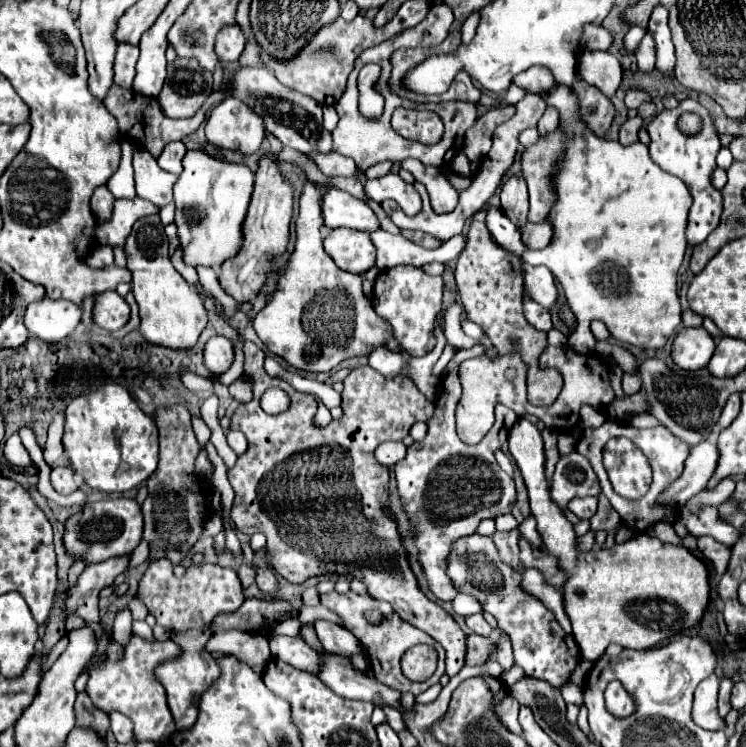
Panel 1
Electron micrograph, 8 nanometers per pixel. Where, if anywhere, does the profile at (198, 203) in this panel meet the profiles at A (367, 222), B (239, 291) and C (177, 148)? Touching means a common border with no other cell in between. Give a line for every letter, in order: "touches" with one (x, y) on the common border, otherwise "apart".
A: apart
B: touches (242, 224)
C: touches (181, 163)

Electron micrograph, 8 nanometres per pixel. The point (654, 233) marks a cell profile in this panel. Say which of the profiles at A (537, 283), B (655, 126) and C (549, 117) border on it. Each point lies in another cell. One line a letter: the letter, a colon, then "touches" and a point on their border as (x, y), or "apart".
A: touches (550, 270)
B: touches (682, 181)
C: touches (557, 113)

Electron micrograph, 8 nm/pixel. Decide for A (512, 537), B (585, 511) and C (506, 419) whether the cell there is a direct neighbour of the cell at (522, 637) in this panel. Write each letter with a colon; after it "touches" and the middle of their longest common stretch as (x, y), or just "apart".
A: touches (501, 559)
B: apart
C: touches (448, 558)

